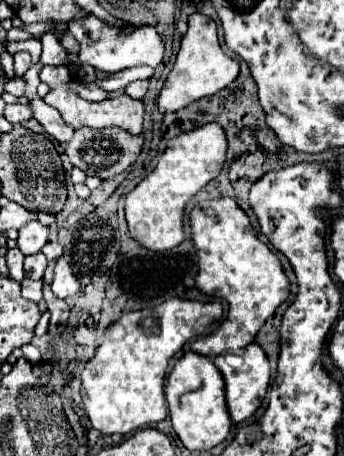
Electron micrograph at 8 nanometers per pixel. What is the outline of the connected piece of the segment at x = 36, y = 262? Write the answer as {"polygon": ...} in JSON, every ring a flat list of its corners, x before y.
{"polygon":[[34,253,34,255,26,257,26,261,24,261,24,275,28,279,42,279,44,269,46,269,46,257,42,253]]}

